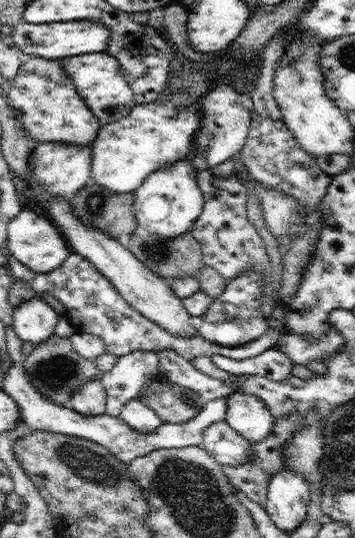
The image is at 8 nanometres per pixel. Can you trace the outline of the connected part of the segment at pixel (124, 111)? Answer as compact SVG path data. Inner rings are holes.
M97 52L80 54L61 61L70 81L101 125L117 122L117 119L127 116L136 105L132 88L126 81L119 61L113 56L105 52Z

